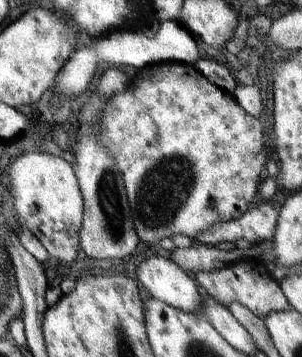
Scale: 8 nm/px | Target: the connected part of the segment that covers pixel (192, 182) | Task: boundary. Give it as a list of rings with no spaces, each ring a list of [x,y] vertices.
[[[154,63],[154,65],[146,65],[146,67],[137,70],[134,79],[131,79],[130,87],[108,99],[104,113],[102,113],[102,121],[100,121],[98,141],[104,145],[104,149],[110,153],[110,157],[116,161],[116,165],[122,173],[126,195],[131,205],[132,223],[134,223],[136,235],[140,237],[142,243],[150,245],[152,248],[158,246],[159,241],[165,237],[174,238],[177,235],[183,235],[196,241],[198,235],[202,231],[210,229],[211,225],[240,219],[248,211],[248,205],[250,206],[250,203],[254,202],[254,197],[259,192],[263,181],[262,171],[272,157],[269,149],[264,145],[262,123],[255,117],[248,115],[238,105],[232,94],[226,93],[210,83],[193,65],[182,65],[181,63]]]

